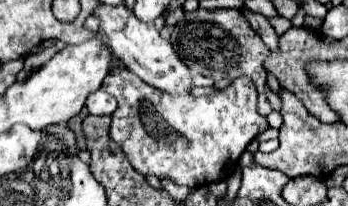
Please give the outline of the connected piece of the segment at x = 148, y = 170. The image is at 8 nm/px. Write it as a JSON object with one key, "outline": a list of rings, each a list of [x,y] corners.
{"outline":[[[113,67],[101,89],[119,103],[109,133],[133,169],[145,177],[167,177],[191,189],[229,179],[247,145],[269,127],[267,119],[257,113],[257,89],[245,77],[235,79],[215,95],[171,97],[165,91],[145,85],[125,67]]]}

